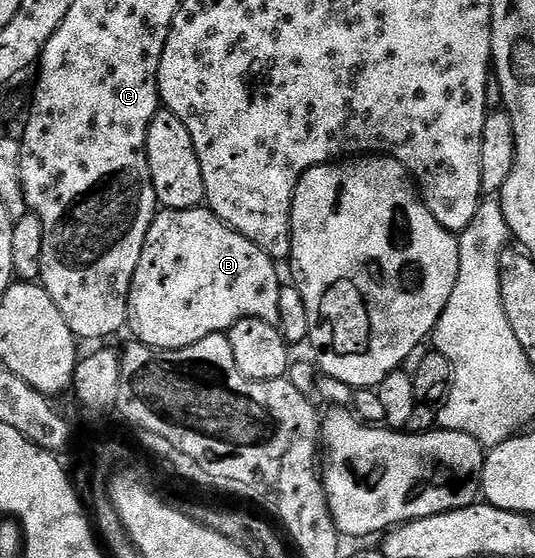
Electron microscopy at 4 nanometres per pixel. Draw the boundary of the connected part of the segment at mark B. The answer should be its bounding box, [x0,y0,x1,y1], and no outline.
[127,209,282,349]

